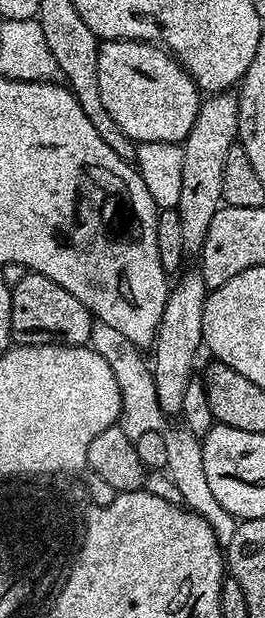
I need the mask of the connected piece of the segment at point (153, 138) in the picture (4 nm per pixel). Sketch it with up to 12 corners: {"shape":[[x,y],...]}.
{"shape":[[103,41],[101,103],[136,143],[182,143],[201,90],[158,43]]}

